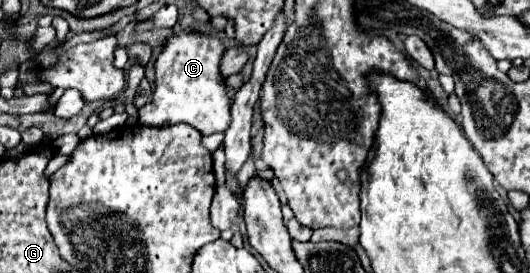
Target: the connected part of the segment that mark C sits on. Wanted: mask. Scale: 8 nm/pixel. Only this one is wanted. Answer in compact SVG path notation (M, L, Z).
M180 30L180 32L170 32L166 38L166 44L162 46L162 52L158 54L154 62L156 70L156 90L152 94L152 102L142 106L138 110L138 124L144 126L164 126L168 124L180 124L186 122L194 128L198 128L204 136L214 134L214 132L224 132L230 124L230 98L226 94L226 80L220 74L220 60L224 56L224 42L216 36L208 36L196 30Z

